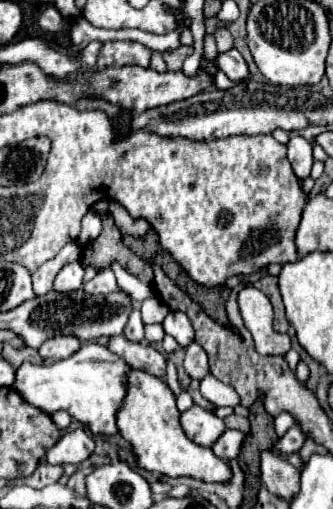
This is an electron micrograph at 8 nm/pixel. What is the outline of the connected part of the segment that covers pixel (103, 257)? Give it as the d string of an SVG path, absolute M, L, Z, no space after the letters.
M98 212L98 216L102 218L102 232L94 242L84 246L82 264L94 268L110 268L114 262L118 262L122 268L126 268L142 282L152 284L154 274L150 264L122 244L122 234L116 228L110 212Z

